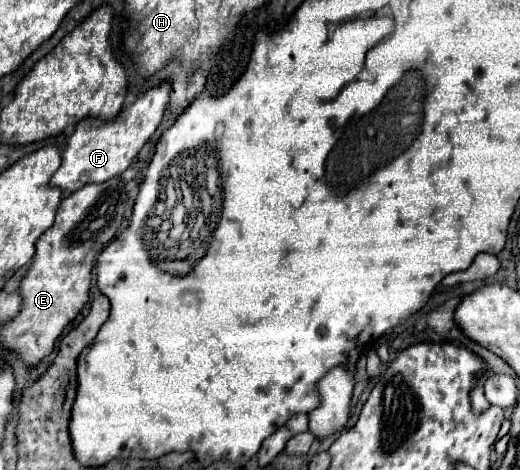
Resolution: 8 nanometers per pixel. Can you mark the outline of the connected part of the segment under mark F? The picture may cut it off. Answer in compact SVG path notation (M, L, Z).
M169 83L149 89L131 107L121 111L113 121L103 123L97 119L87 119L77 123L73 135L67 139L63 147L61 167L55 171L51 179L51 187L57 187L65 195L69 195L85 187L87 183L99 183L121 175L133 163L141 147L149 141L149 137L159 127L169 103L169 91L171 91Z

